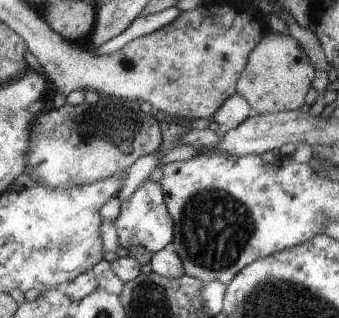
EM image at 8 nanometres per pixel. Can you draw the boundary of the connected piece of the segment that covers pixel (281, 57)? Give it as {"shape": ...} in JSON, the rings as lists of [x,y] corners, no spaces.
{"shape":[[[267,31],[265,38],[249,57],[249,65],[242,72],[237,85],[237,93],[248,100],[253,115],[277,114],[300,110],[306,103],[306,95],[312,89],[316,77],[316,67],[310,63],[306,51],[300,43],[285,33]]]}

